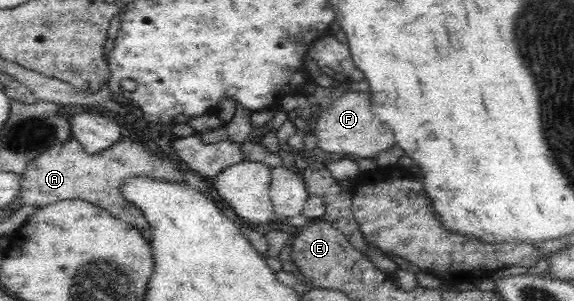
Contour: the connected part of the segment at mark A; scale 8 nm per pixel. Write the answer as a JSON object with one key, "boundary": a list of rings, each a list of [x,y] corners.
{"boundary":[[[68,140],[68,143],[53,145],[30,162],[22,179],[16,205],[42,207],[56,201],[84,200],[109,211],[112,217],[138,227],[140,233],[148,239],[147,219],[140,208],[136,208],[132,201],[127,201],[119,193],[120,185],[134,176],[156,177],[158,180],[171,181],[172,184],[181,184],[186,179],[186,169],[182,172],[182,169],[176,168],[174,161],[151,153],[141,141],[119,141],[100,153],[89,154],[78,141]]]}

